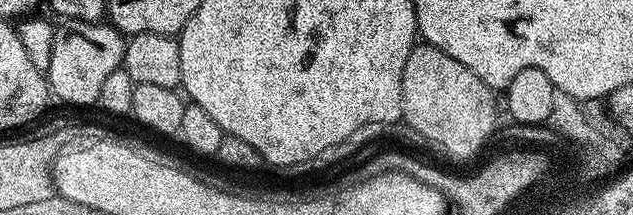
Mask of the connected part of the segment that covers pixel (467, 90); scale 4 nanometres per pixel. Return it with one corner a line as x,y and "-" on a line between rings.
417,44
403,64
401,81
401,118
417,134
422,134
429,142
442,146
453,158
469,158
493,134
497,122
497,102
494,91
489,89
471,68
463,68
459,60
451,60
447,52
428,44

